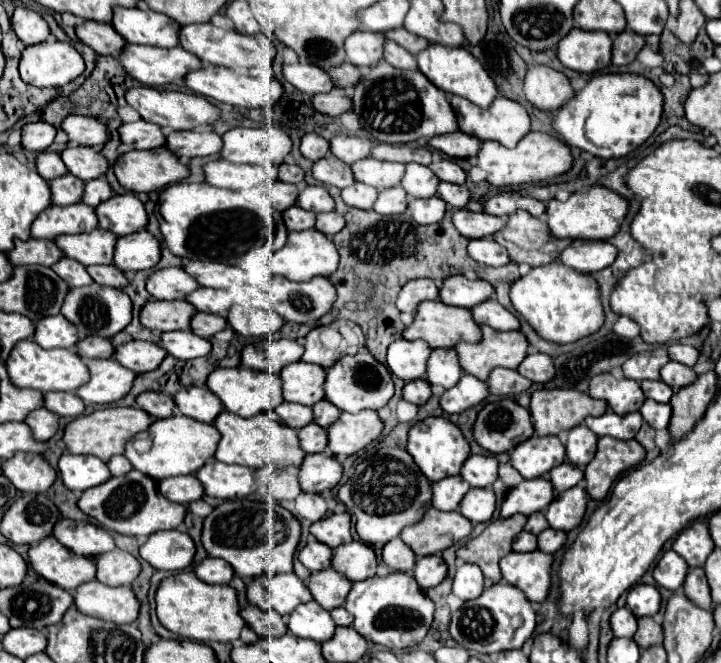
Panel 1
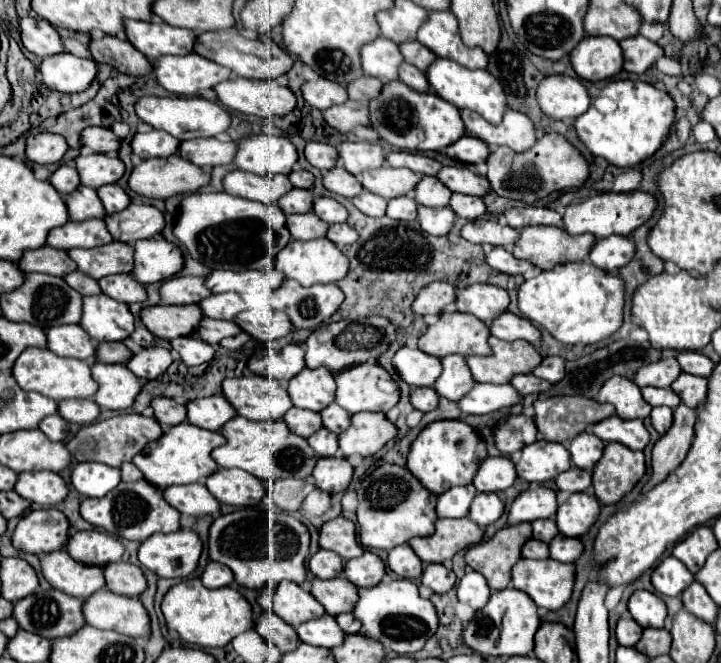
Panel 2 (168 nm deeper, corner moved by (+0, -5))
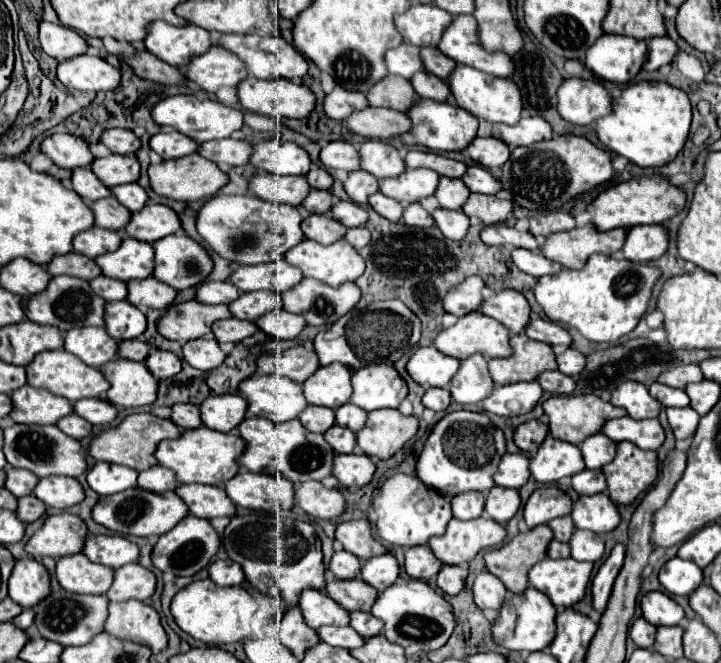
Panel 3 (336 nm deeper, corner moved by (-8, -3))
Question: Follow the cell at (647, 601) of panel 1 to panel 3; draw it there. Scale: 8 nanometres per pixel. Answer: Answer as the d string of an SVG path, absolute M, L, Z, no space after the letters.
M662 591L646 593L640 601L640 607L642 607L642 617L656 627L678 625L684 617L682 607Z

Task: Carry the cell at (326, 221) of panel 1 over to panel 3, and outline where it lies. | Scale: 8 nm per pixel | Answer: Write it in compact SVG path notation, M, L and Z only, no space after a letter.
M356 227L356 229L348 229L346 237L344 237L354 249L358 247L366 247L370 243L370 231L366 227Z

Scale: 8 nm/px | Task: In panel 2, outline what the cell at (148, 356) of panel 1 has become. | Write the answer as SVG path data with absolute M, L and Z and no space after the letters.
M148 347L136 353L132 361L128 361L128 367L132 369L132 373L136 373L136 377L150 381L160 377L170 367L170 363L172 363L172 355L168 349Z

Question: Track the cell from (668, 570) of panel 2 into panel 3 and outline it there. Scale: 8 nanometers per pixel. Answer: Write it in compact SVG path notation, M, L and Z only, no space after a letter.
M674 557L660 569L660 583L672 595L690 595L702 583L702 569L692 561Z

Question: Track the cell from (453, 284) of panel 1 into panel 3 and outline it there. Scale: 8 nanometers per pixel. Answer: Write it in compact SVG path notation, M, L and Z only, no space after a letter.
M502 289L490 297L486 297L480 305L480 311L496 321L500 321L504 327L508 327L512 333L522 333L524 323L530 319L530 305L524 299L520 291L514 289Z

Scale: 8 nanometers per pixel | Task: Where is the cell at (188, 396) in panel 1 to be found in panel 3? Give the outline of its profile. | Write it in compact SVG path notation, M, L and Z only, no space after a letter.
M216 395L208 397L200 405L202 423L214 431L230 433L240 425L240 421L246 417L248 403L240 395Z

